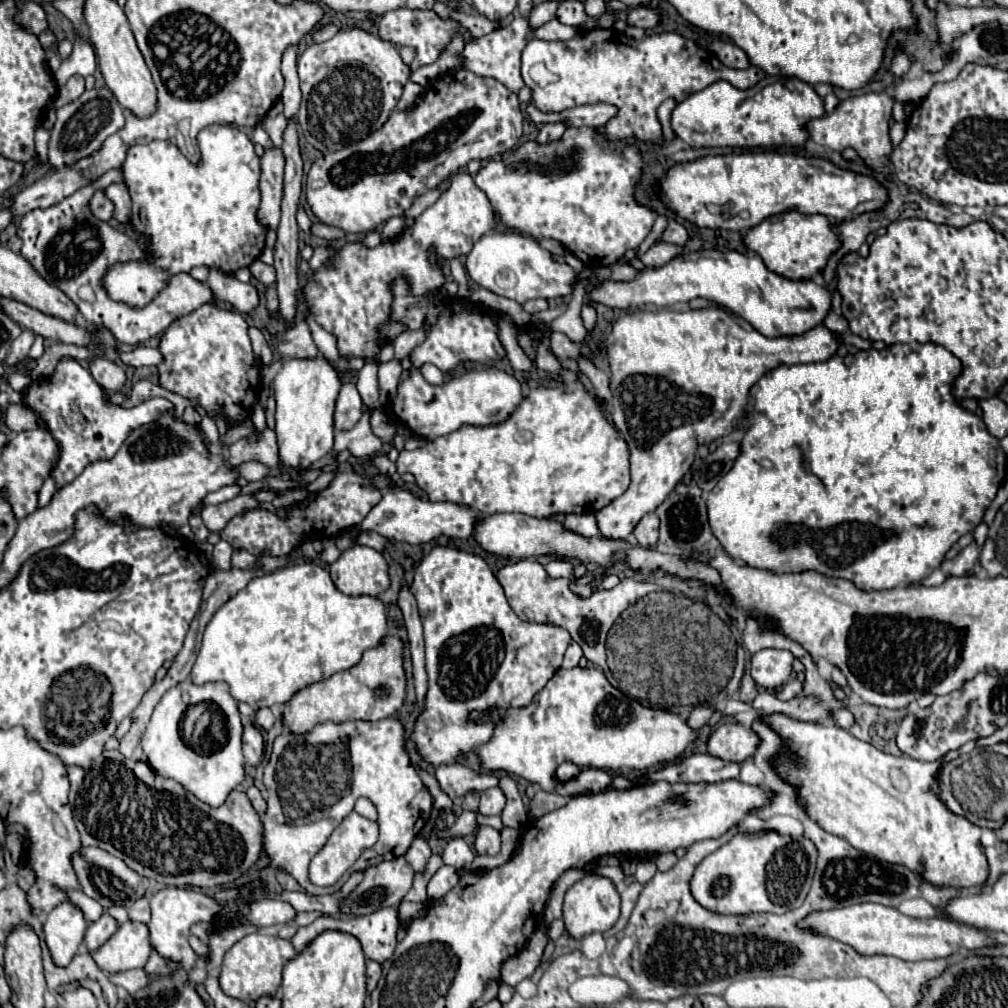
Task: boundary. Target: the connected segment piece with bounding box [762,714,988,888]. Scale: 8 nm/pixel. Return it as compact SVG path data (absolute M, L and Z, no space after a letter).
M786 714L764 716L762 722L770 726L786 744L786 752L772 758L772 770L796 788L798 802L806 814L826 832L846 838L854 848L868 852L892 864L904 864L920 872L932 884L950 884L958 888L980 888L988 878L988 862L980 846L982 828L970 824L968 818L958 816L942 804L936 774L942 760L920 762L910 756L892 756L876 750L872 744L854 738L848 730L836 724L822 726L800 722Z

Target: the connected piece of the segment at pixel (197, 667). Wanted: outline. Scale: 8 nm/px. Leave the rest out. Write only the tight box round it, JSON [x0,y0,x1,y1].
[190,562,388,710]

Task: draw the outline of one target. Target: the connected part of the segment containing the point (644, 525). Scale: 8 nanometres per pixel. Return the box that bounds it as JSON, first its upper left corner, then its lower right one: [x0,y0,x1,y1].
[632,512,660,546]

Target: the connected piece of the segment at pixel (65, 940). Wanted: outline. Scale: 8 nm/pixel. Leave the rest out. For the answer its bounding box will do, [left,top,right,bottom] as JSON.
[44,900,88,966]

